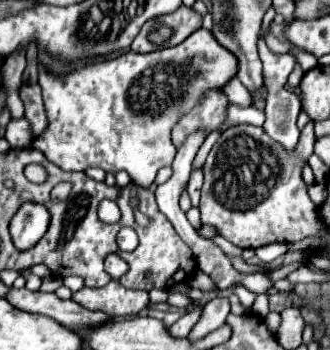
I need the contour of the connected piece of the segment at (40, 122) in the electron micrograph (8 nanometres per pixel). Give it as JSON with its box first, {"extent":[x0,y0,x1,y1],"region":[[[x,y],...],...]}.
{"extent":[21,85,47,135],"region":[[[23,85],[21,91],[21,101],[25,103],[25,117],[31,123],[31,129],[35,135],[41,135],[47,129],[47,113],[45,113],[45,103],[41,97],[41,87],[39,85]]]}

